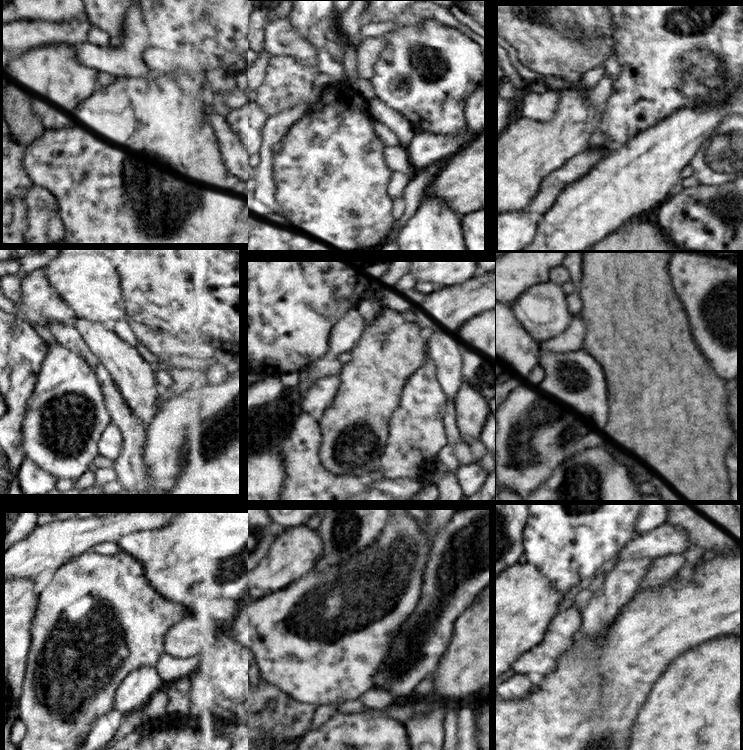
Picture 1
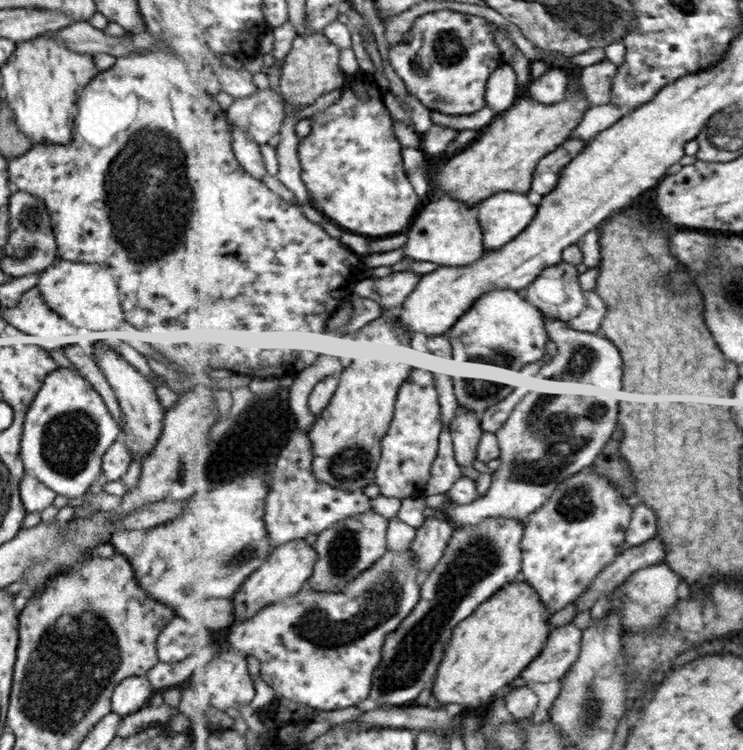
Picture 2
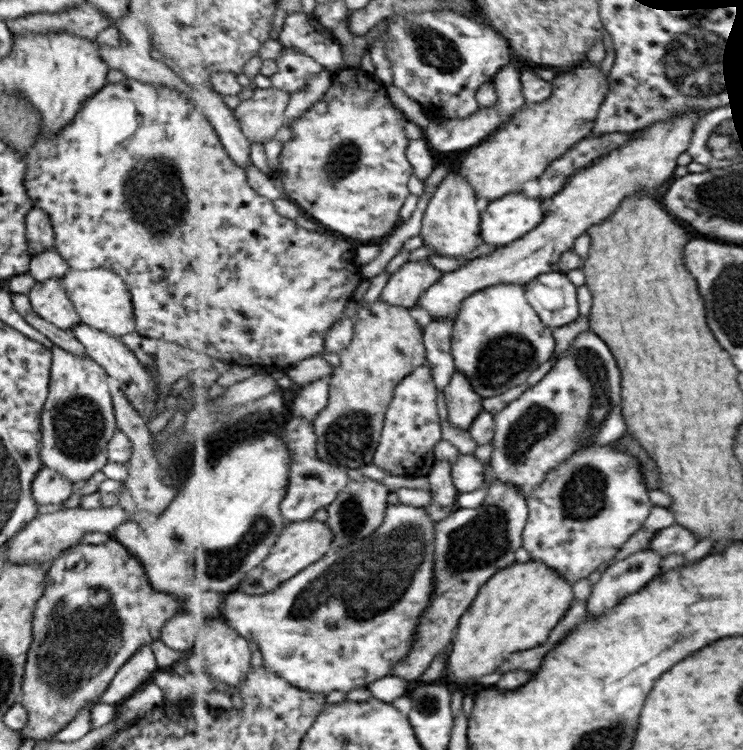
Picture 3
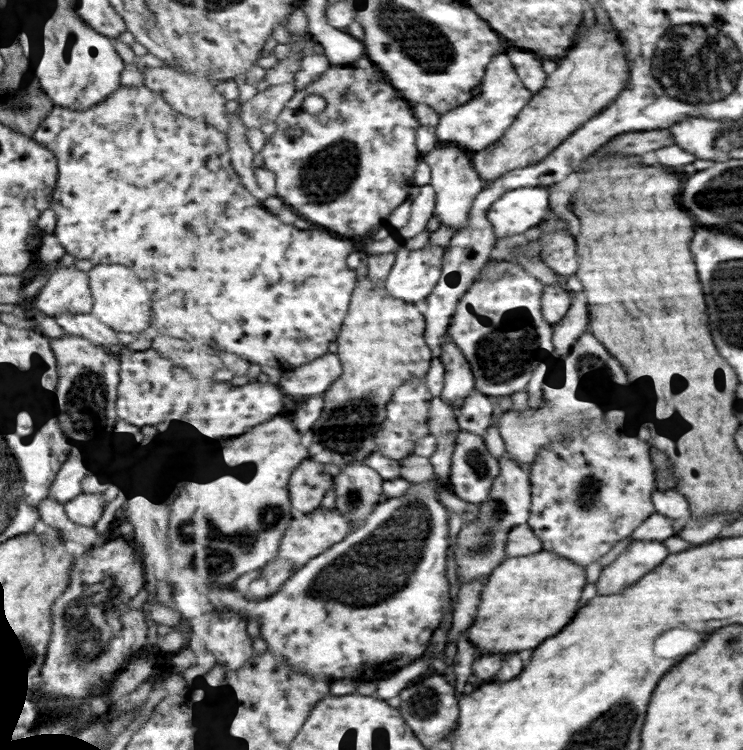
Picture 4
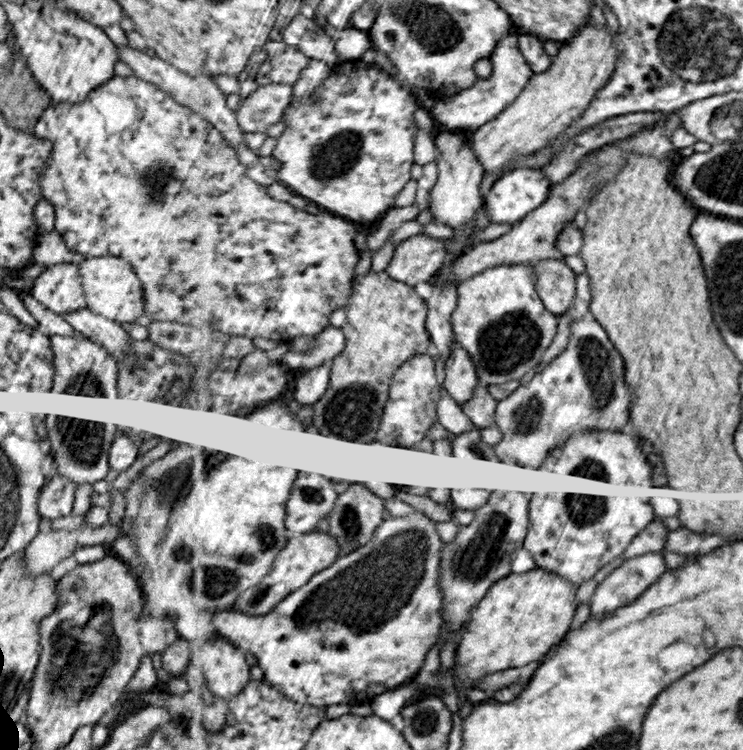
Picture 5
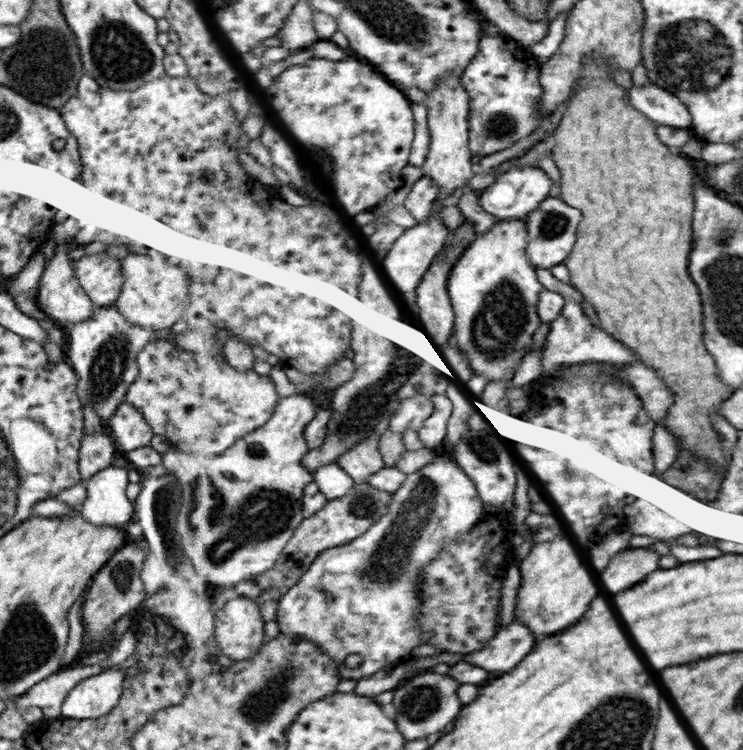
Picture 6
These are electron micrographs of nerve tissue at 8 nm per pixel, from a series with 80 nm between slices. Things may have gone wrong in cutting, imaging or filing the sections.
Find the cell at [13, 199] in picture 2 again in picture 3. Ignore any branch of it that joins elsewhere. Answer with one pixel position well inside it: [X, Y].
[39, 235]

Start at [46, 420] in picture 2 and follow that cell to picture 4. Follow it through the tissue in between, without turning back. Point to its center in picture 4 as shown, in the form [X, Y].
[88, 377]

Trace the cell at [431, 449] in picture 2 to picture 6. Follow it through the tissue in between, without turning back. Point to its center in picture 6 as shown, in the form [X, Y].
[415, 412]

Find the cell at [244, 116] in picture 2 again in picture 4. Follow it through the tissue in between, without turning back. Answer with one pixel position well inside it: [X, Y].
[266, 107]

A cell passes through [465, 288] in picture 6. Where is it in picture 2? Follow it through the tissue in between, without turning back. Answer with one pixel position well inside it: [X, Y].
[504, 332]

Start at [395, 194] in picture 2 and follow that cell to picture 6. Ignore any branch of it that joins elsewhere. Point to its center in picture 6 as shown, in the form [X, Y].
[327, 141]

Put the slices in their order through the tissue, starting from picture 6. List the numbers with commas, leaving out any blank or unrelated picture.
6, 4, 5, 3, 1, 2

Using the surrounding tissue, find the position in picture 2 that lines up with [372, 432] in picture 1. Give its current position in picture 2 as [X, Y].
[366, 443]

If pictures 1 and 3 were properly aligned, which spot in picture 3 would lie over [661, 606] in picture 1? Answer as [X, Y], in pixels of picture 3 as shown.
[660, 609]

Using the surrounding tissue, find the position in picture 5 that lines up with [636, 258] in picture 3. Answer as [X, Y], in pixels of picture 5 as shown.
[638, 239]

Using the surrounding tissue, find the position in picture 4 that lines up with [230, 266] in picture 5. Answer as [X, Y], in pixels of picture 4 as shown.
[227, 288]

